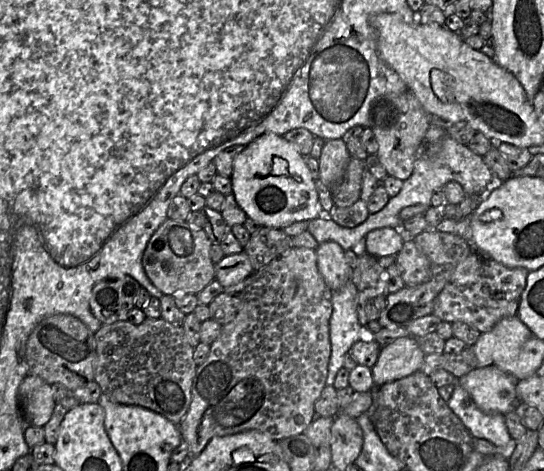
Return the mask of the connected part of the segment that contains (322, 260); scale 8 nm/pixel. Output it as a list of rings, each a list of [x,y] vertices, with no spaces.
[[[334,241],[320,243],[316,249],[317,267],[327,286],[340,289],[349,280],[344,249]]]

